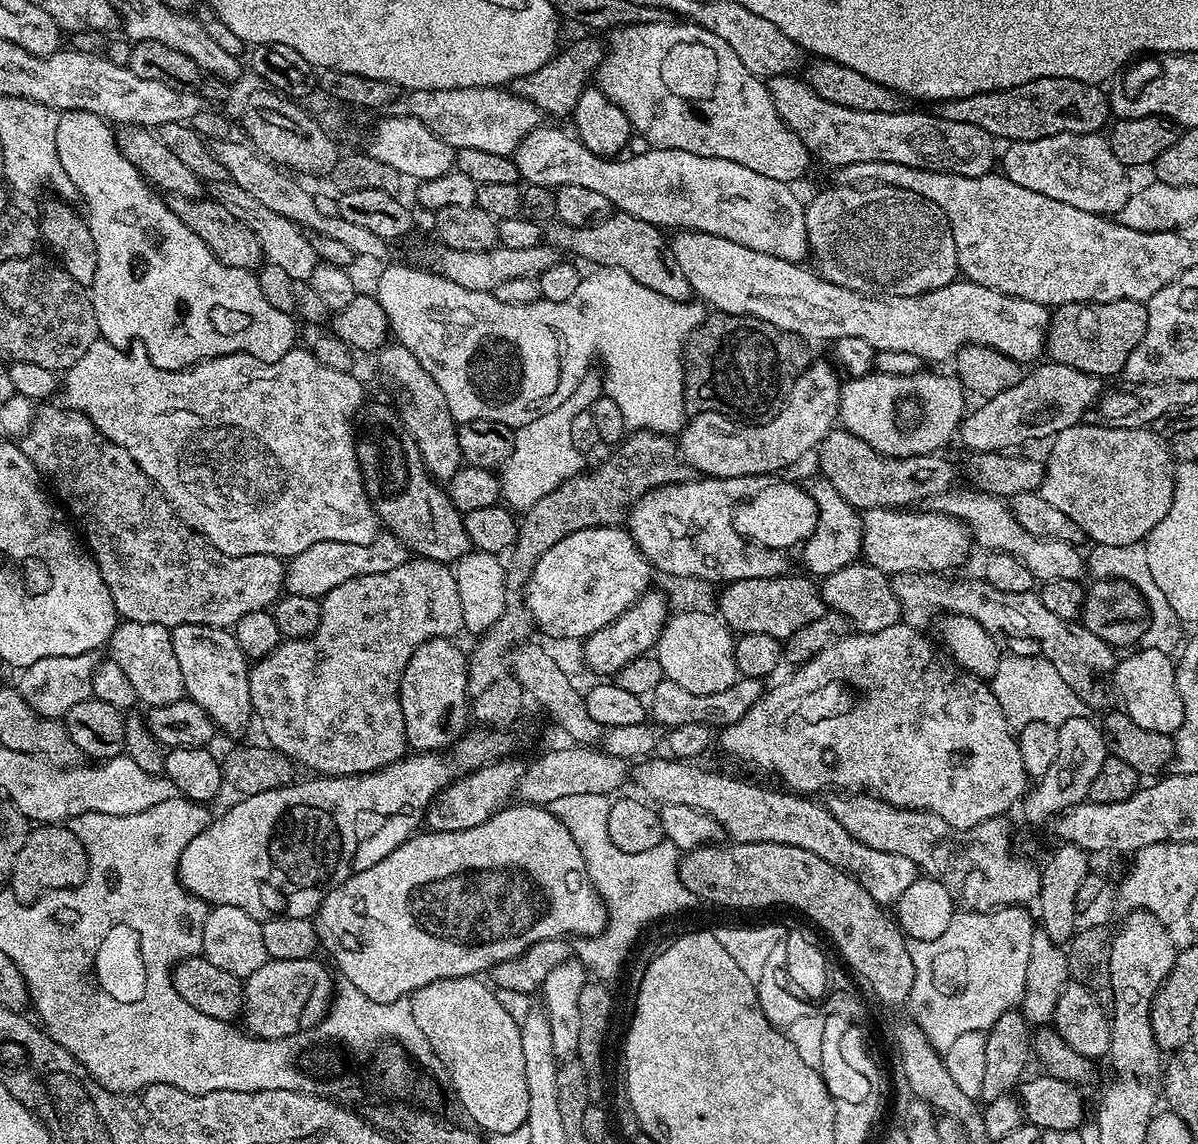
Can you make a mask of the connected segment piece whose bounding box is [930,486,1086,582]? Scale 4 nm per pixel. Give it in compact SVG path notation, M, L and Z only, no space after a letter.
M953 487L951 490L932 497L930 501L931 511L940 512L944 516L950 516L953 520L963 520L969 533L977 545L980 544L988 552L1001 552L1002 554L1014 554L1030 574L1038 582L1046 580L1080 580L1086 572L1086 560L1079 547L1038 538L1030 534L1030 530L1022 530L1018 526L1018 518L1014 518L1011 507L1001 497L991 496L989 492L973 490L971 487Z

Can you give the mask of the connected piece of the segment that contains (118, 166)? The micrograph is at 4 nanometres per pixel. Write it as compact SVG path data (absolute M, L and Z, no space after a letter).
M61 112L59 118L58 158L62 162L62 170L66 170L70 182L74 182L79 199L81 201L84 199L85 209L83 208L83 211L86 213L86 221L96 247L97 270L90 285L90 295L102 339L122 349L127 349L133 342L138 342L139 347L143 348L152 359L154 366L158 366L162 370L187 370L204 363L205 360L215 360L217 356L234 354L236 352L236 328L240 328L240 324L236 324L236 308L240 308L240 296L244 296L244 292L252 292L252 296L262 294L255 275L249 269L223 264L210 250L210 246L206 246L206 242L202 242L202 238L198 238L198 234L194 234L194 230L189 230L180 221L178 214L174 214L174 210L170 210L165 197L153 188L141 176L135 164L131 164L120 152L120 147L116 144L116 133L109 121L101 120L100 117L89 112Z

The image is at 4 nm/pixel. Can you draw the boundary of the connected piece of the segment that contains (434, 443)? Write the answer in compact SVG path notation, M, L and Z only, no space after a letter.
M392 342L385 345L379 351L377 355L378 362L380 364L381 370L392 380L404 389L402 394L404 401L400 404L400 416L398 412L398 418L400 418L403 424L406 426L407 435L415 442L419 448L419 452L422 454L424 466L429 472L429 475L433 479L440 482L446 482L457 470L463 465L464 459L461 454L461 446L458 444L457 436L457 423L453 416L450 414L449 406L446 403L446 396L439 389L438 384L435 382L434 378L430 377L428 371L425 367L418 362L417 358L414 356L413 352L403 344L399 342Z

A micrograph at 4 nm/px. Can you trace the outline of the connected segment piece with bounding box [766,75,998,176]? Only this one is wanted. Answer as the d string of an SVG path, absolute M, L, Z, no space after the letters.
M795 75L790 76L769 76L766 80L768 93L774 102L774 110L778 110L778 118L782 118L782 122L786 122L786 126L790 130L794 130L794 134L798 134L798 138L802 138L802 142L810 149L811 155L816 156L820 160L825 160L833 166L841 166L848 163L856 162L898 162L902 166L914 166L915 168L935 168L941 172L953 172L959 176L987 176L993 171L994 165L998 160L998 148L996 152L997 141L986 130L982 130L978 126L970 126L966 122L950 122L942 117L928 112L911 112L905 110L903 112L895 112L894 114L882 114L881 112L867 112L866 110L850 110L846 106L834 106L834 102L826 102L826 98L818 98L818 94L803 79L797 78Z

